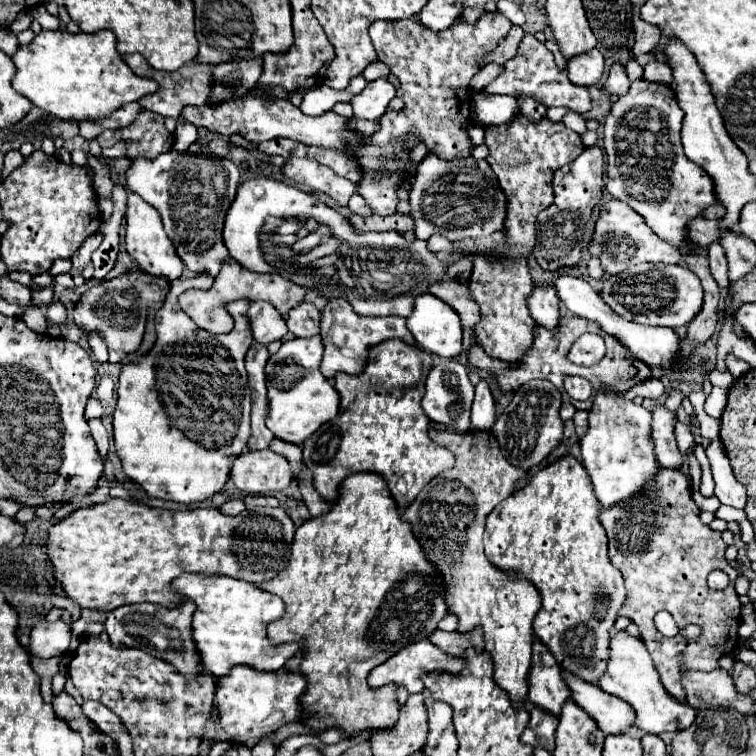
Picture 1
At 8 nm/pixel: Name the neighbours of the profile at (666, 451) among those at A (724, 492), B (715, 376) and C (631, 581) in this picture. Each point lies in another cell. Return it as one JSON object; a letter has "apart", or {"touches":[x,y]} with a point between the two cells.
{"A":"apart","B":"apart","C":{"touches":[671,468]}}

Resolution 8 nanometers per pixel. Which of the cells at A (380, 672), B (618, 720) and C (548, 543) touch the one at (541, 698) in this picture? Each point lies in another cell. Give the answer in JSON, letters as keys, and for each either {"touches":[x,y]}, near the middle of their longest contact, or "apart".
{"A":"apart","B":{"touches":[566,687]},"C":{"touches":[550,652]}}

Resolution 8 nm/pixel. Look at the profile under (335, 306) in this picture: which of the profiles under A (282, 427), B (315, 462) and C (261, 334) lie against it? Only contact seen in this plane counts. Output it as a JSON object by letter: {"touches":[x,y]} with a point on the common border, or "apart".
{"A":{"touches":[321,360]},"B":{"touches":[368,356]},"C":"apart"}

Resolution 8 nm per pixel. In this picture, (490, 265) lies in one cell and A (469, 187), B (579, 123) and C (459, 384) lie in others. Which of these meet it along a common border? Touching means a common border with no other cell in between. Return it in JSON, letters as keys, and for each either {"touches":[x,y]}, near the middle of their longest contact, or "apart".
{"A":{"touches":[501,189]},"B":{"touches":[569,128]},"C":"apart"}

